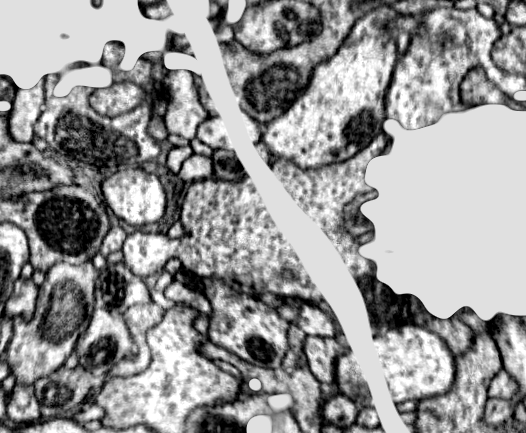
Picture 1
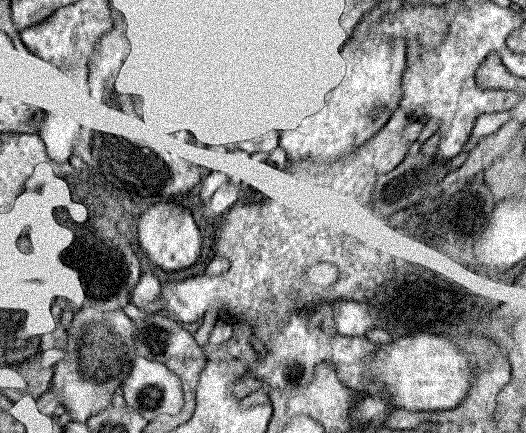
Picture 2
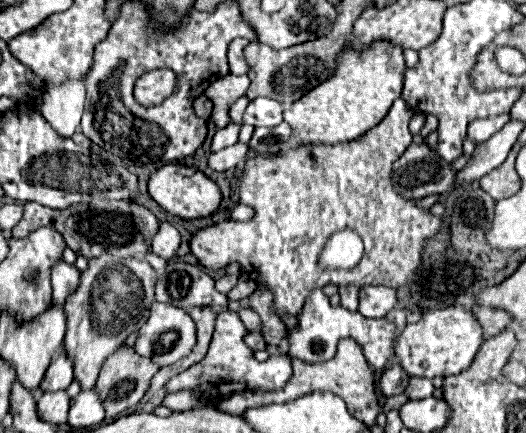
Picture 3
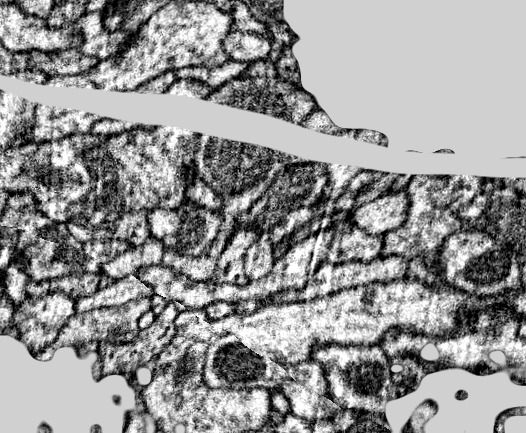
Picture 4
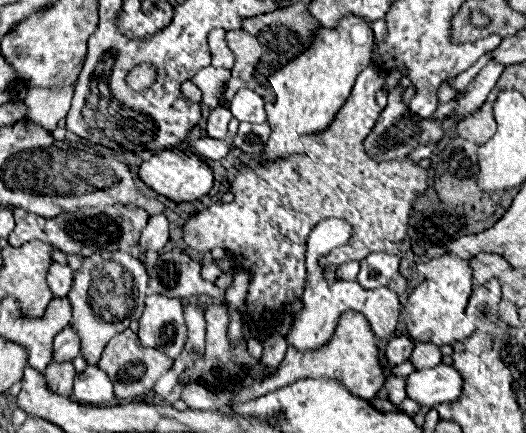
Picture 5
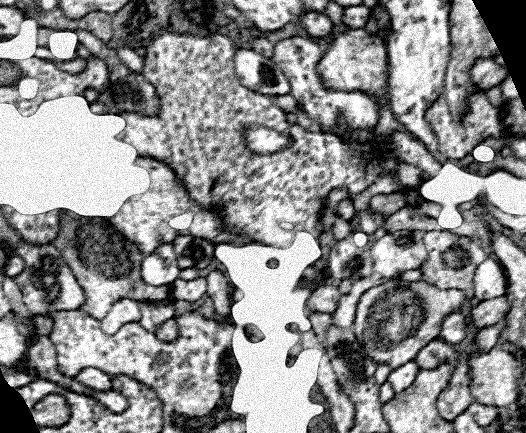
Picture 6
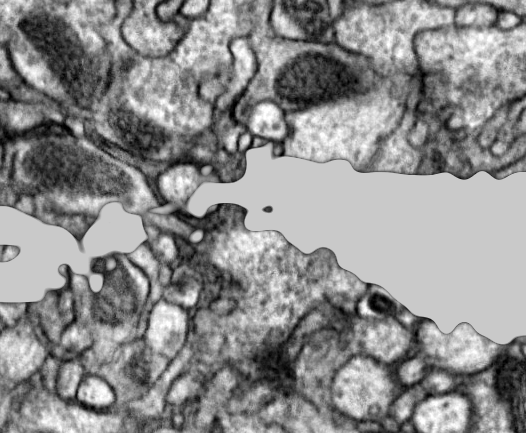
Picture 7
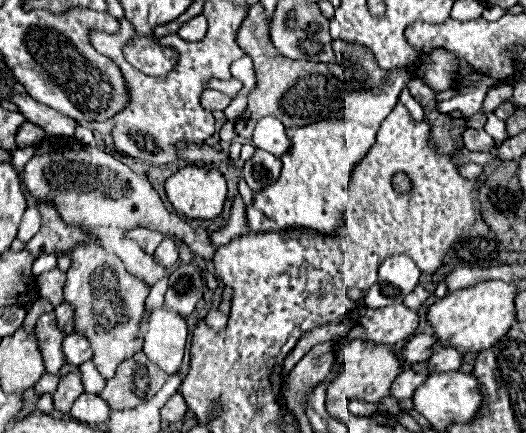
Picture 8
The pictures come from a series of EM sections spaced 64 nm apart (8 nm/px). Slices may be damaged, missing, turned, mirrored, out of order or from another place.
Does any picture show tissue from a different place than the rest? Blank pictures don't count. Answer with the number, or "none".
4

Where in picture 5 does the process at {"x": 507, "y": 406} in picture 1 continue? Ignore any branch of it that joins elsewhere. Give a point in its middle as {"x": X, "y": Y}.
{"x": 510, "y": 314}

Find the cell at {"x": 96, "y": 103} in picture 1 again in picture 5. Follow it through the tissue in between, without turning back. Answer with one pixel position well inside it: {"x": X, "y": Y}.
{"x": 140, "y": 78}

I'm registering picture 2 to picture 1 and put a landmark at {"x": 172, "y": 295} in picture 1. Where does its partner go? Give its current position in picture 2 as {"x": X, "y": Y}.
{"x": 216, "y": 337}

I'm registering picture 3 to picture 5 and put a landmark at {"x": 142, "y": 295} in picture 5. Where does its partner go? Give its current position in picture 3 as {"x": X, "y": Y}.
{"x": 150, "y": 301}

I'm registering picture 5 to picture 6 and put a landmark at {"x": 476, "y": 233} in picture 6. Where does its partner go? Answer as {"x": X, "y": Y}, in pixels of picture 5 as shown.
{"x": 151, "y": 401}

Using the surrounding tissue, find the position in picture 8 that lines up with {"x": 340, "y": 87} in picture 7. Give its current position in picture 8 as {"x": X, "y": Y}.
{"x": 338, "y": 104}

